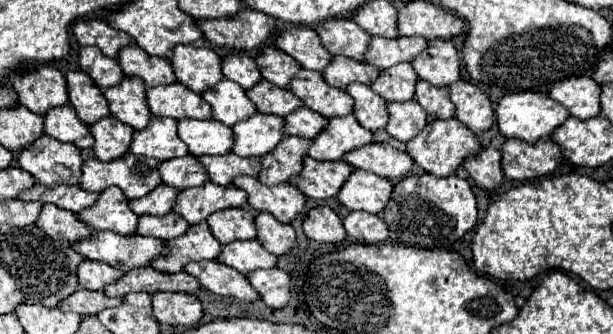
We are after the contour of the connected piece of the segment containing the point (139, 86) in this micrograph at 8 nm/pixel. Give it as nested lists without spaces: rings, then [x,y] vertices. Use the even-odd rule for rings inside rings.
[[[124,78],[120,84],[104,90],[110,114],[134,130],[142,130],[152,118],[152,114],[148,114],[144,94],[146,86],[140,78]]]

